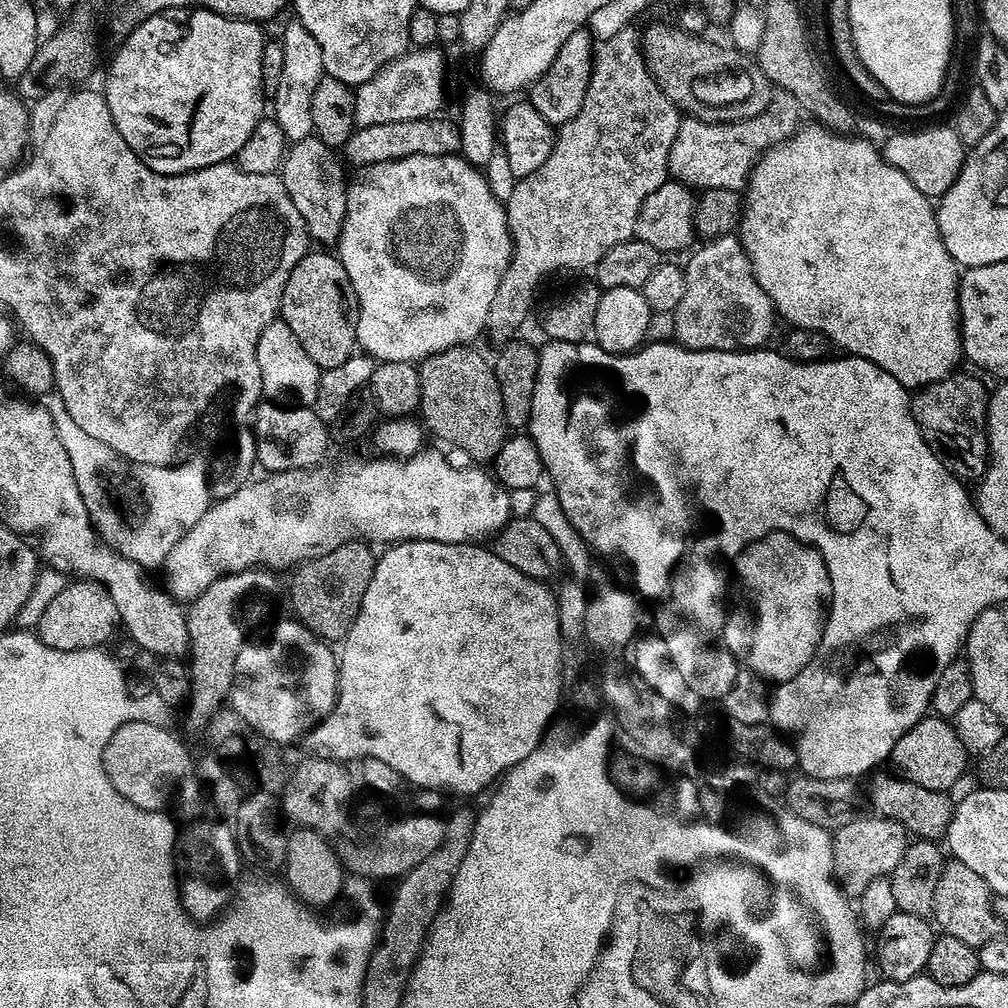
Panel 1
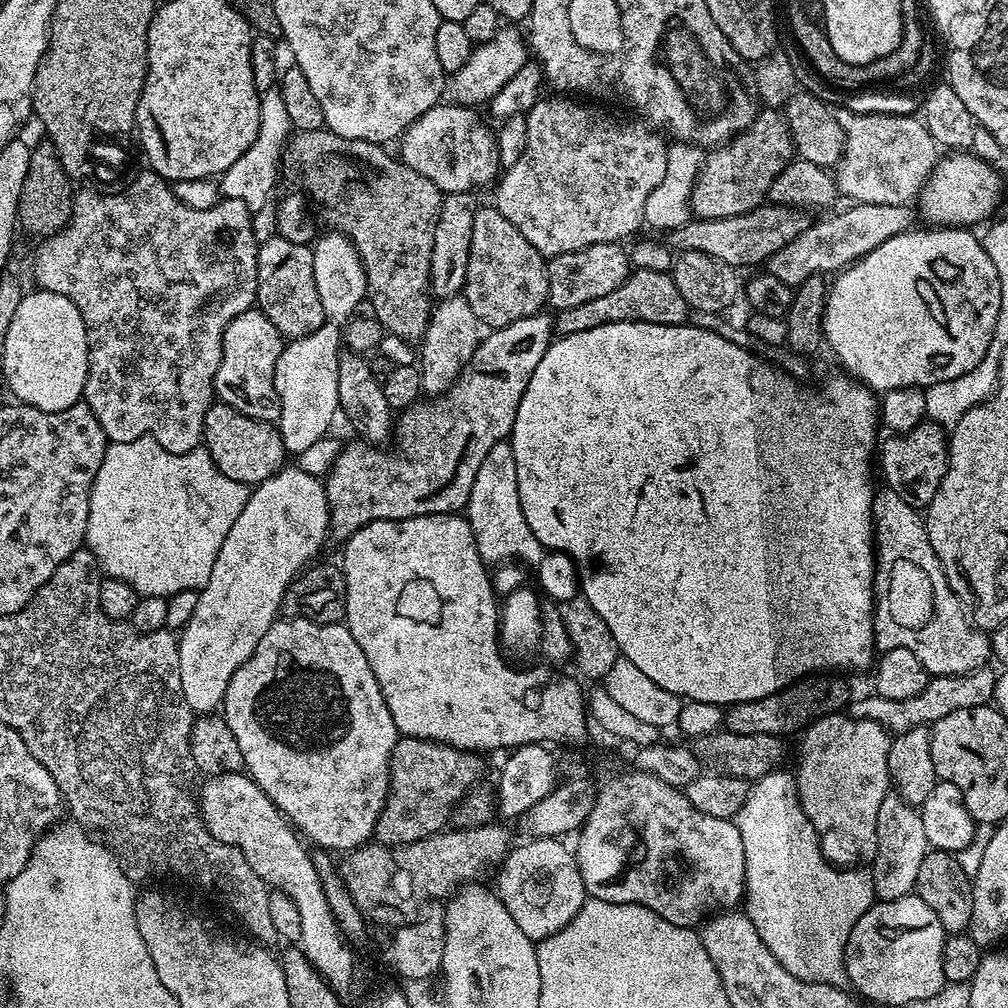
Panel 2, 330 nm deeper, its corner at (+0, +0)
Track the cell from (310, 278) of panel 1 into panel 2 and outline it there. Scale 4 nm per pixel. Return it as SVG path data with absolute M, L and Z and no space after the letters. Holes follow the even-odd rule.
M273 235L273 240L268 240L259 245L258 254L258 282L256 283L256 304L261 312L274 322L281 337L288 340L297 340L306 334L314 334L325 324L326 319L322 308L322 301L318 296L317 283L314 280L314 252L307 244L290 242L282 235Z

